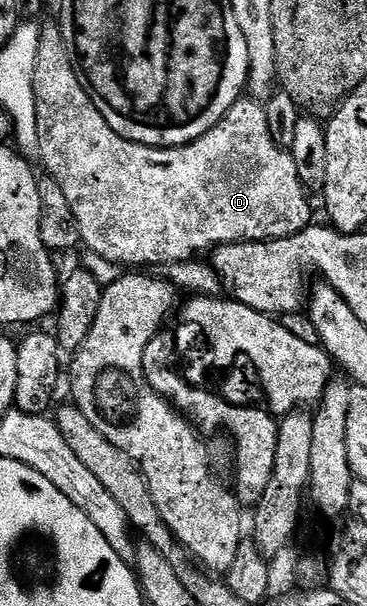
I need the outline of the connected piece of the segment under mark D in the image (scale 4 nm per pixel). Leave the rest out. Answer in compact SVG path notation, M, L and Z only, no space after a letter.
M57 23L42 24L38 29L40 44L36 50L36 74L34 75L34 124L33 131L38 131L38 156L42 159L45 175L51 176L60 185L60 190L68 197L68 206L72 206L72 214L76 214L76 222L80 226L81 243L91 252L100 254L100 258L108 258L123 266L157 266L168 262L192 260L205 254L213 253L222 244L235 244L241 240L282 240L286 236L294 236L311 227L310 200L308 190L300 182L300 174L296 174L296 162L292 162L289 150L281 148L272 138L268 130L266 109L257 99L243 98L237 100L228 110L226 117L212 130L202 136L195 136L190 144L179 144L176 148L149 148L146 144L137 144L112 130L108 122L104 122L104 114L96 110L92 98L80 86L80 78L76 78L76 70L72 66L72 58L68 58L68 42L64 42L64 34Z

